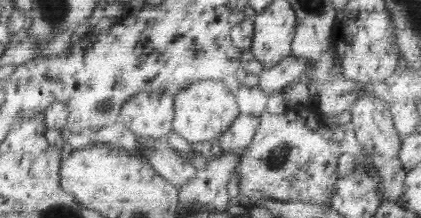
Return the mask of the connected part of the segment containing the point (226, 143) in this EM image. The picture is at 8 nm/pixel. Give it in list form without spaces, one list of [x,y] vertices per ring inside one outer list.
[[[240,113],[230,124],[230,128],[218,138],[214,149],[225,152],[234,151],[239,154],[242,146],[247,147],[252,143],[259,124],[259,117]]]

